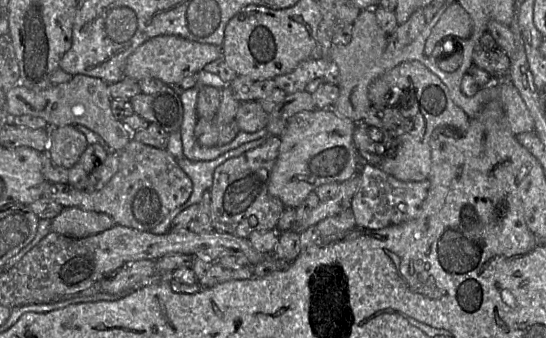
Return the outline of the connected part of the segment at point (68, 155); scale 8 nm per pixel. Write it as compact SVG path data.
M74 125L50 128L46 154L53 164L69 169L78 162L79 157L87 148L86 137Z

